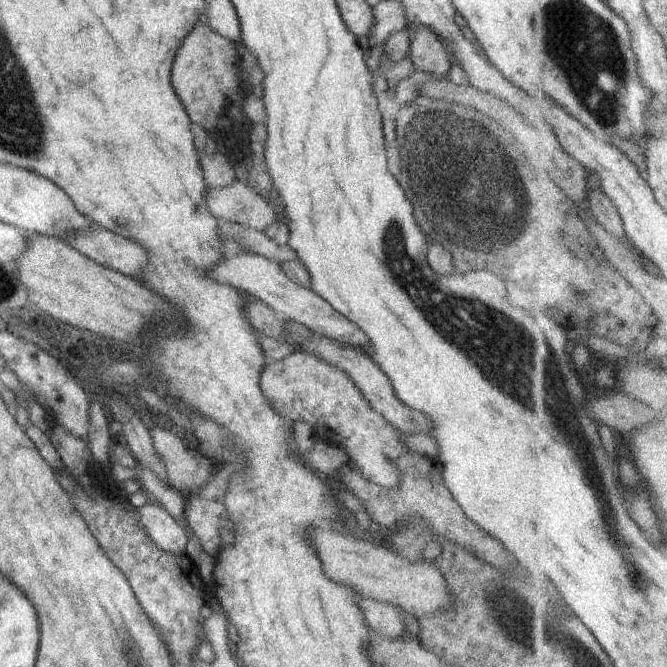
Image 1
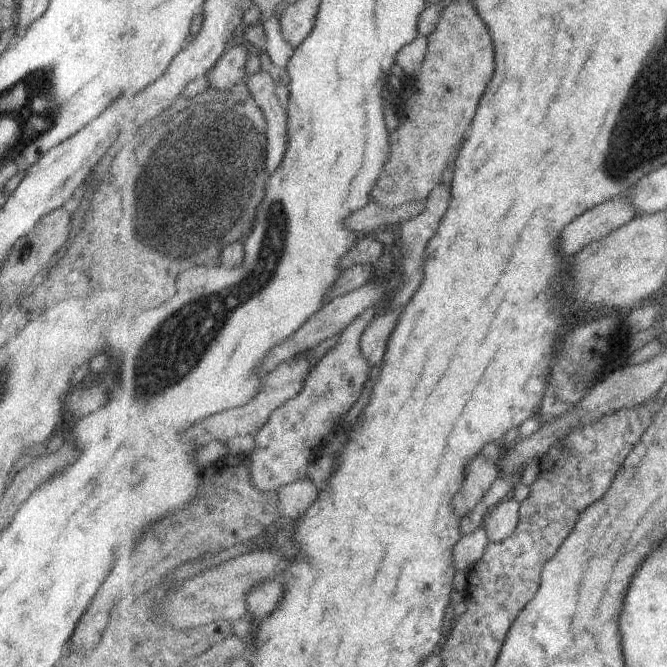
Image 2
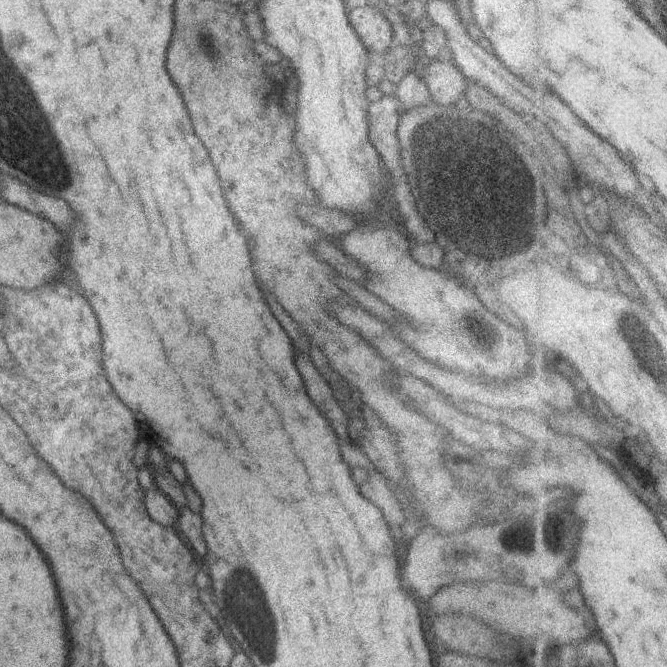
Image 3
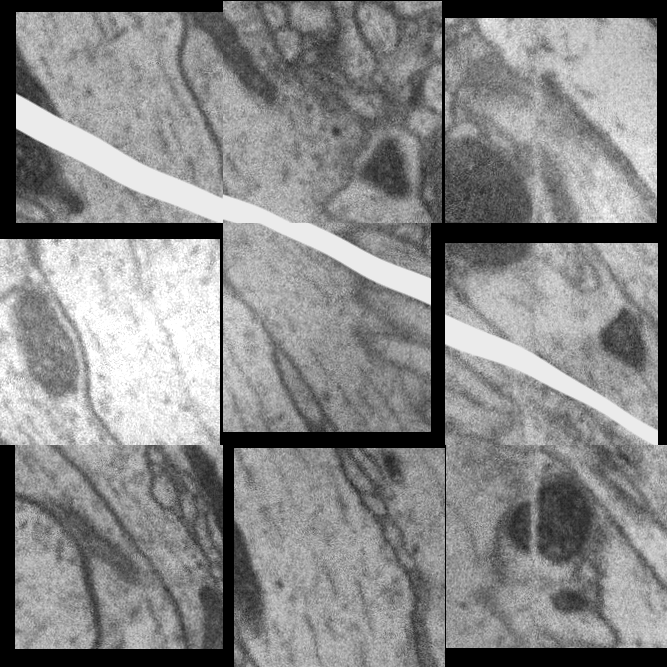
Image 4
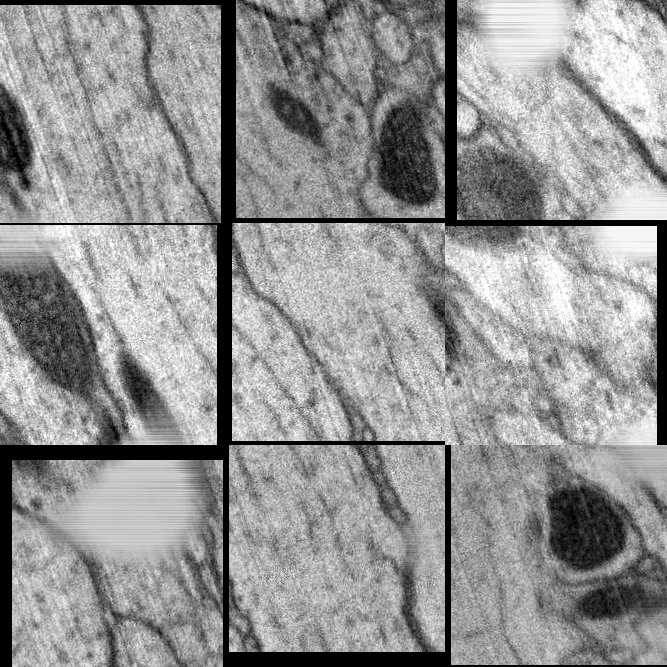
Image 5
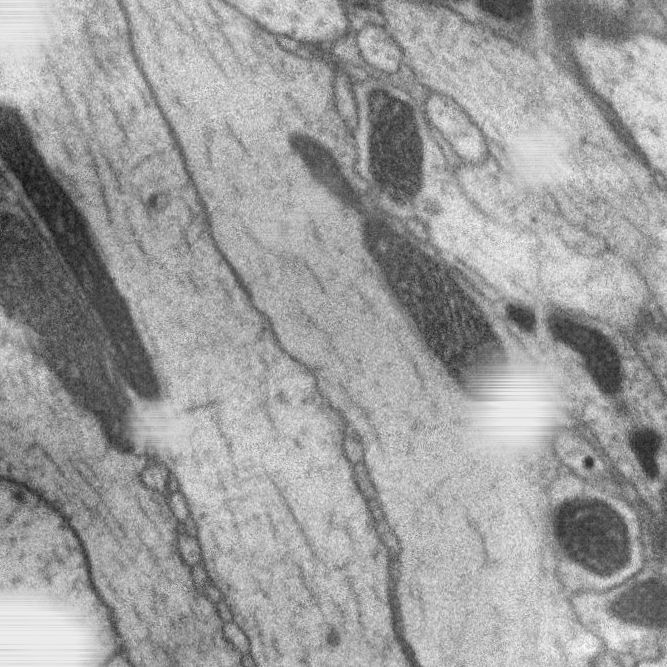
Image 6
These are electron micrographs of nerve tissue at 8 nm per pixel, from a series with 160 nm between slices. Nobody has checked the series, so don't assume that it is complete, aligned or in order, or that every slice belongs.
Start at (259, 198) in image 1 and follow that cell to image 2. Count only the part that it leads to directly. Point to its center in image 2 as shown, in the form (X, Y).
(365, 221)

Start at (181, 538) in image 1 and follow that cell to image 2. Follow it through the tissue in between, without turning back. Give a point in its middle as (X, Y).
(500, 522)

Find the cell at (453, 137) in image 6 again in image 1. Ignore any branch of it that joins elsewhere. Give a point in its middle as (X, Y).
(426, 53)

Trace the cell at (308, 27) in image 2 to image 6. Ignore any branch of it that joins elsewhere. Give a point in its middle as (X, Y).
(377, 47)

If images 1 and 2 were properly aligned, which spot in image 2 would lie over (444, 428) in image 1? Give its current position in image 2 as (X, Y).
(222, 428)

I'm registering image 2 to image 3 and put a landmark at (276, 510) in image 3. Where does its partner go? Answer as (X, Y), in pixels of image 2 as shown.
(390, 510)

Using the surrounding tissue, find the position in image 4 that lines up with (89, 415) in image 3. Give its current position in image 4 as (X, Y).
(80, 444)

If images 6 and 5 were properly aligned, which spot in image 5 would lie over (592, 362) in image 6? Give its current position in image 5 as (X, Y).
(581, 365)

